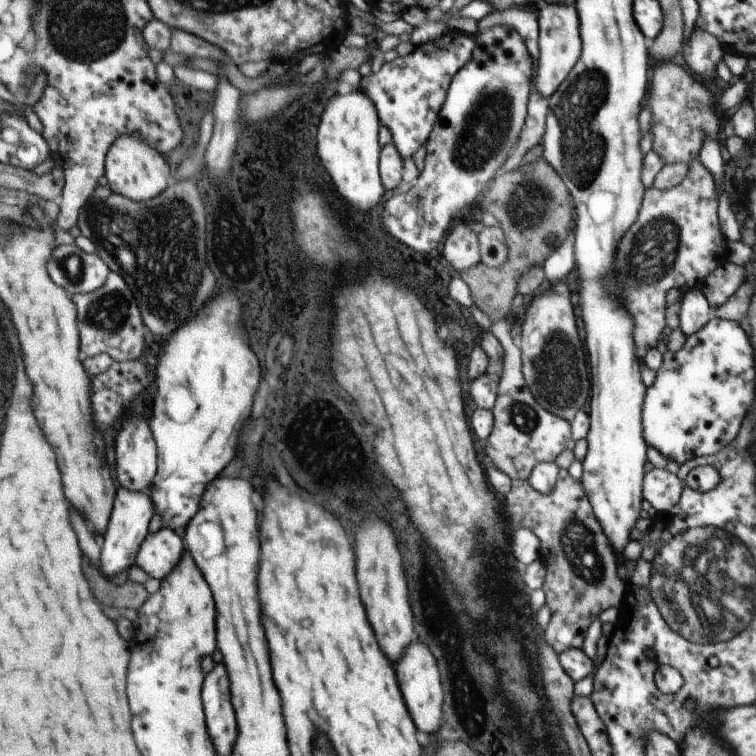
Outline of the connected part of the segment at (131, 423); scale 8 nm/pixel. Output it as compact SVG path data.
M129 416L127 424L123 424L123 430L119 430L117 444L115 444L115 456L117 456L117 480L121 482L121 488L129 488L135 492L145 492L159 474L159 444L153 434L151 422L145 416Z

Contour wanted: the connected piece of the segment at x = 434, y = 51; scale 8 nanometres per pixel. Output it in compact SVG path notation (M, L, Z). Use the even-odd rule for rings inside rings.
M453 30L435 42L415 46L415 50L405 58L385 62L379 72L361 78L357 90L365 92L375 102L379 120L389 128L391 140L403 160L413 156L413 152L431 134L437 114L447 100L447 90L453 76L473 58L471 48L473 40Z

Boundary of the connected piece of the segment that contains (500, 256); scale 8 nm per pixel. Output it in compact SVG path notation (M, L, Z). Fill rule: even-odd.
M483 228L479 234L479 252L481 252L481 266L491 270L501 268L507 262L507 238L501 228Z

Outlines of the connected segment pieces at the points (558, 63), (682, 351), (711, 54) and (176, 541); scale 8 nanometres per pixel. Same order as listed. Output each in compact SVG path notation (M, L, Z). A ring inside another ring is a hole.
M541 4L537 8L537 20L539 20L539 50L535 52L535 92L549 98L553 96L571 66L579 58L579 12L575 12L573 6L567 4Z
M711 316L699 332L685 338L685 344L675 354L663 354L663 364L655 372L643 408L643 432L647 444L665 456L667 462L677 462L679 466L695 458L715 456L737 436L739 424L753 402L753 378L753 350L739 324Z
M695 30L691 32L691 36L687 40L683 40L683 48L681 48L681 56L683 62L687 64L687 68L691 68L693 74L697 76L709 76L715 68L715 64L719 64L721 60L721 42L707 34L705 30Z
M163 526L157 534L149 534L147 542L143 544L141 552L139 552L139 560L137 560L137 566L151 578L159 578L161 582L183 562L183 556L187 552L187 542L183 538L181 532L177 532L175 528L169 528L169 526Z

